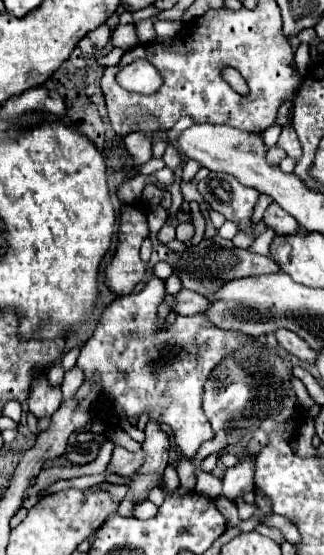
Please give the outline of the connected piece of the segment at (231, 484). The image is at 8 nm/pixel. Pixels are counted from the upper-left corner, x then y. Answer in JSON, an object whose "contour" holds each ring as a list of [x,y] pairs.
{"contour":[[[244,458],[240,464],[226,470],[222,478],[222,496],[236,500],[244,492],[254,490],[254,458]]]}

